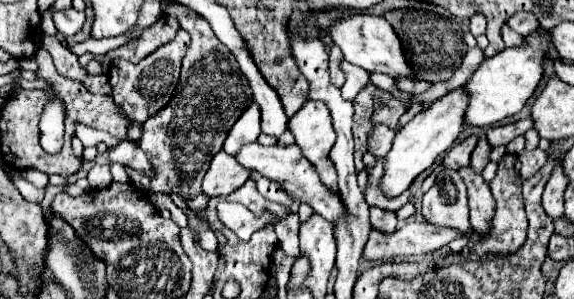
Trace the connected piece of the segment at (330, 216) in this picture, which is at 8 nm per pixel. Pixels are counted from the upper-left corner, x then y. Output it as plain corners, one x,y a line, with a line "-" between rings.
257,142
253,144
247,144
245,148
241,148
241,152
237,152
235,156
245,168
251,168
255,172
259,172
261,176
269,178
269,180
275,180
281,184
281,188
285,190
285,194
293,200
293,202
299,202
299,204
309,204
317,214
321,214
325,220
329,222
337,222
337,220
345,220
347,218
347,208
341,200
341,194
337,190
331,190
327,188
315,166
301,154
301,148
297,144
293,146
285,146
285,148
279,148
279,146
261,146

